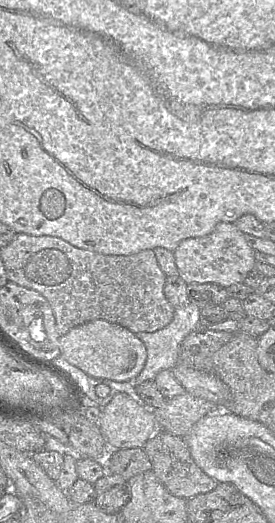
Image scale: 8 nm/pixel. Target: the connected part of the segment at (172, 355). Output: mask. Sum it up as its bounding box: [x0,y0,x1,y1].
[127,302,200,387]

